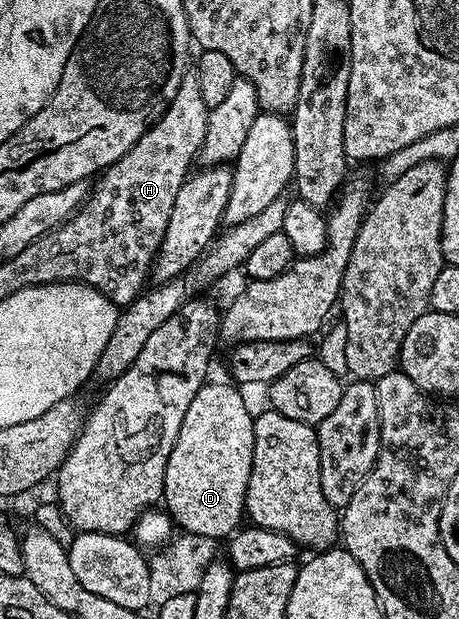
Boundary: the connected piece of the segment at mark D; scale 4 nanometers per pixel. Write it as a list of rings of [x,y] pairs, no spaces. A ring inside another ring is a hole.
[[[207,382],[203,384],[202,389],[192,398],[192,406],[188,406],[188,414],[184,414],[184,422],[180,422],[180,434],[172,446],[172,454],[168,454],[168,466],[164,470],[164,490],[162,491],[162,500],[164,501],[165,511],[168,513],[171,521],[180,526],[183,533],[189,533],[191,537],[203,536],[206,540],[222,540],[234,535],[238,531],[244,520],[246,510],[246,491],[248,490],[248,478],[252,474],[252,450],[254,449],[254,416],[250,408],[246,405],[246,400],[241,396],[239,389],[233,383],[213,384]]]

